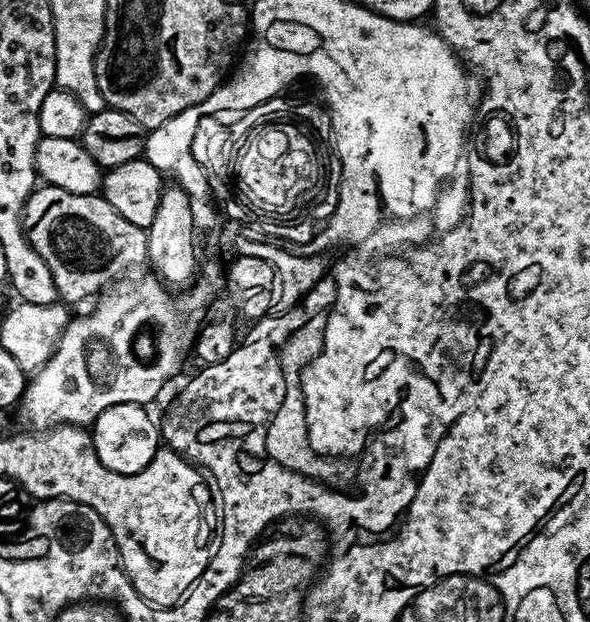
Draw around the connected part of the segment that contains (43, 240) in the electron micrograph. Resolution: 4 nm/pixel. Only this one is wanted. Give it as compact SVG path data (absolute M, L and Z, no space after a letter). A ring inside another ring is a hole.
M39 185L26 201L24 233L32 248L44 256L44 264L52 268L58 297L66 304L101 295L125 270L147 261L146 231L124 220L101 193L77 194L59 186Z

